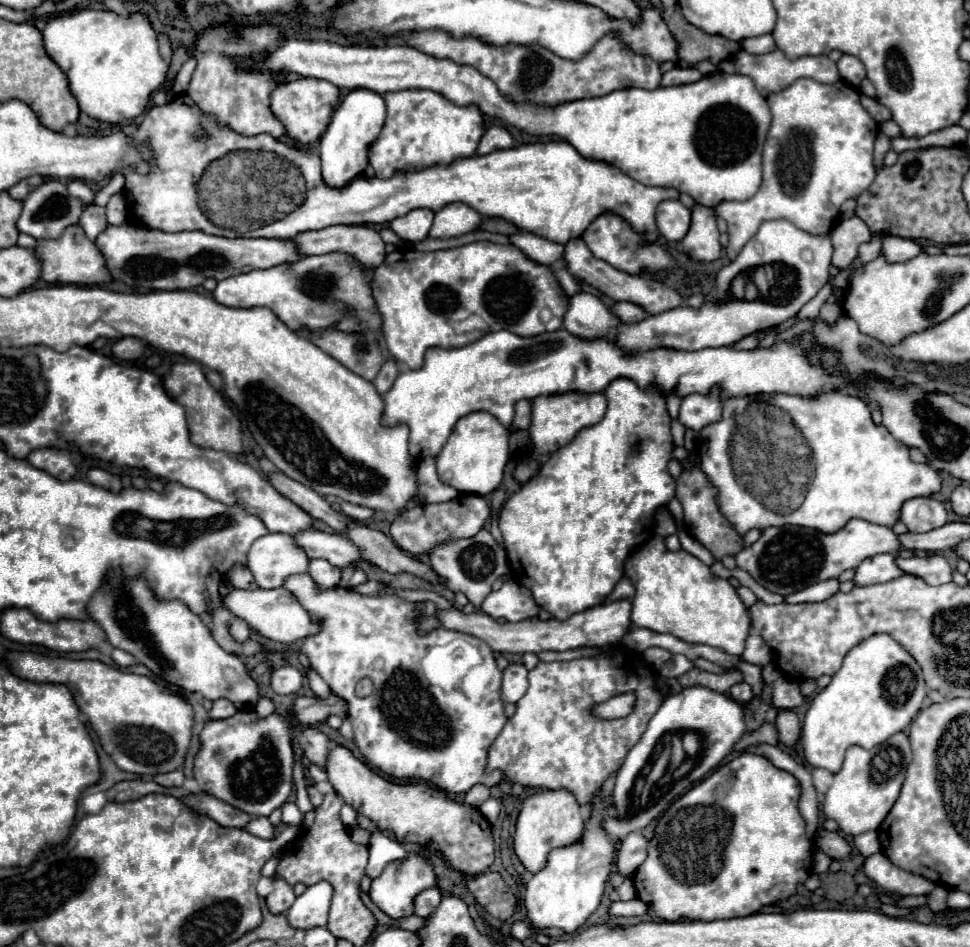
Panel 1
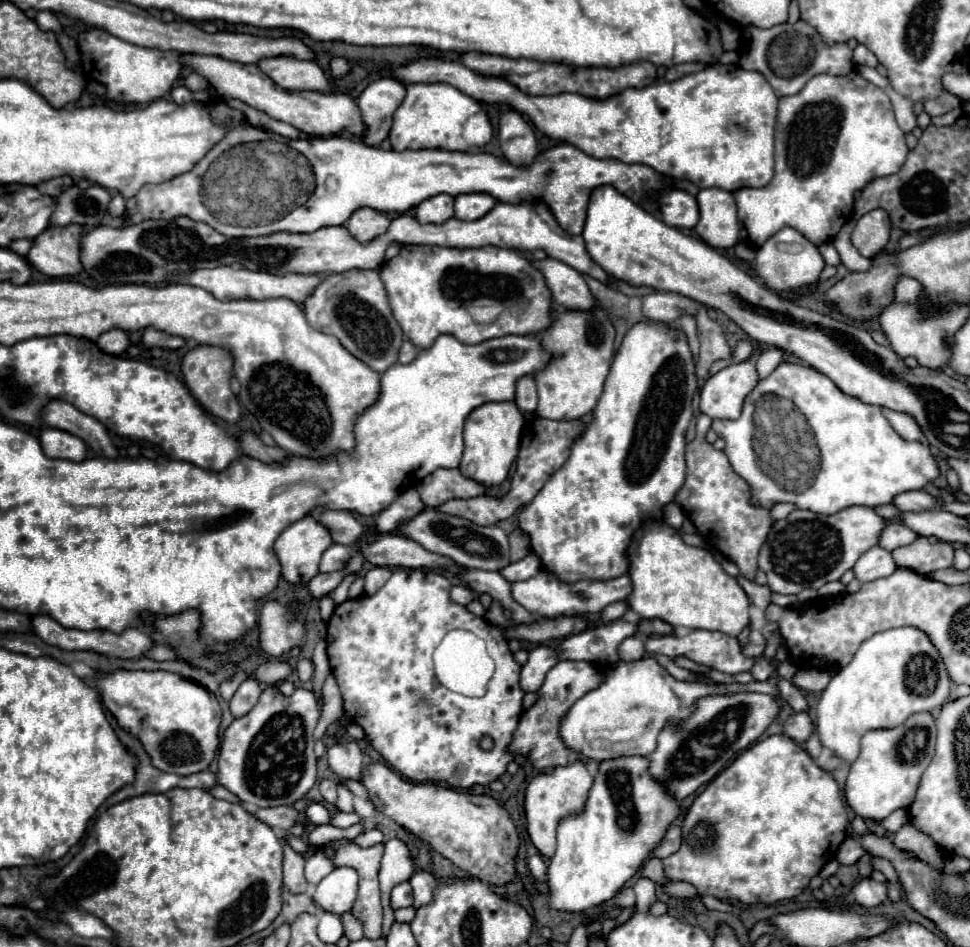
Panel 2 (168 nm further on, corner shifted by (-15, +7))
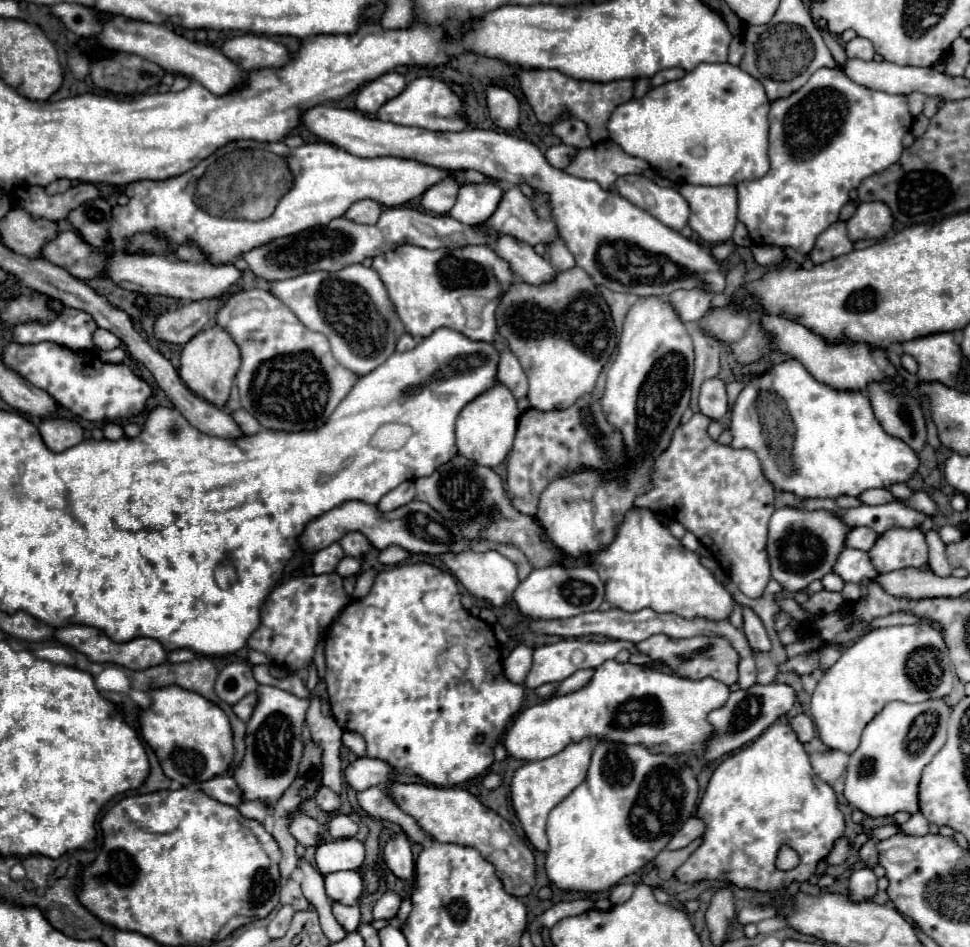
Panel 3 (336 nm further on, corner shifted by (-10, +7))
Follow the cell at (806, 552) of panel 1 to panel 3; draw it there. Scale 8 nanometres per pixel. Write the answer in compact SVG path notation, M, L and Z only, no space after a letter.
M780 507L774 511L768 525L768 563L772 579L776 579L786 591L802 591L812 581L822 579L832 571L838 555L846 547L850 527L834 513L826 509L804 511L796 507Z

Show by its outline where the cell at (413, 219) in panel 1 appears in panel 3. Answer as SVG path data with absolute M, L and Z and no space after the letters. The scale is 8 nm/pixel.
M454 177L446 179L446 181L440 181L438 185L430 187L424 195L422 195L422 209L426 211L432 211L432 213L438 213L438 215L444 215L452 209L452 205L456 203L456 195L458 195L458 181Z

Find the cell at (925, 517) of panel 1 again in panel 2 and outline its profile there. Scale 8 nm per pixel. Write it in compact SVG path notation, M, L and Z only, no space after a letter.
M907 491L895 497L893 505L901 511L925 511L925 509L937 509L937 499L925 491Z

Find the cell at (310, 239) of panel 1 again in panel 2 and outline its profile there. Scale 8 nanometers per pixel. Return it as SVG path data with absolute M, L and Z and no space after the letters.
M361 207L345 221L345 227L357 241L367 243L373 237L383 235L387 231L389 219L381 211L375 211L371 207Z

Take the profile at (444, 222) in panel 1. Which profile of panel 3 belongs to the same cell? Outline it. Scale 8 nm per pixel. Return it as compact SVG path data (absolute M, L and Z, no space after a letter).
M466 183L458 191L456 205L448 213L450 217L458 219L460 223L466 225L478 225L494 213L498 207L498 201L502 197L502 187L500 185L488 185L488 183Z

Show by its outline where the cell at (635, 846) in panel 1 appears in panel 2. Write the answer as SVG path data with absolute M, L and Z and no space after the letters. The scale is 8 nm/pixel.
M673 825L673 827L669 827L669 831L667 831L667 835L665 835L665 839L661 841L661 845L655 849L655 857L661 857L661 859L665 859L665 857L669 857L669 855L673 855L675 851L679 851L679 845L681 845L681 827L677 827L677 825Z

